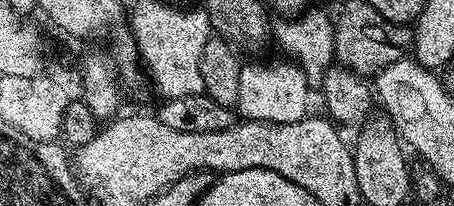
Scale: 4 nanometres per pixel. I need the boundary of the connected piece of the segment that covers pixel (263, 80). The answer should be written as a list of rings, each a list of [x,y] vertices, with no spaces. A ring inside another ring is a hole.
[[[292,60],[248,62],[240,72],[236,110],[241,119],[264,123],[296,123],[307,115],[310,87],[303,70]]]

